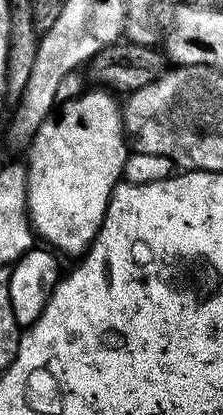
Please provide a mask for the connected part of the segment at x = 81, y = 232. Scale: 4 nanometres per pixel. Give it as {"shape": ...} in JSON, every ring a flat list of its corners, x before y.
{"shape":[[108,91,92,92,96,93,84,93,52,112,42,127,38,127,31,145,26,149,28,220,35,236,39,240,41,237,45,241,41,242,53,250,61,249,64,253,76,253,75,255,87,253,88,246,98,235,108,200,112,198,117,185,121,184,124,164,130,156,130,145,122,124,122,109,118,101,115,101,117,98]]}

